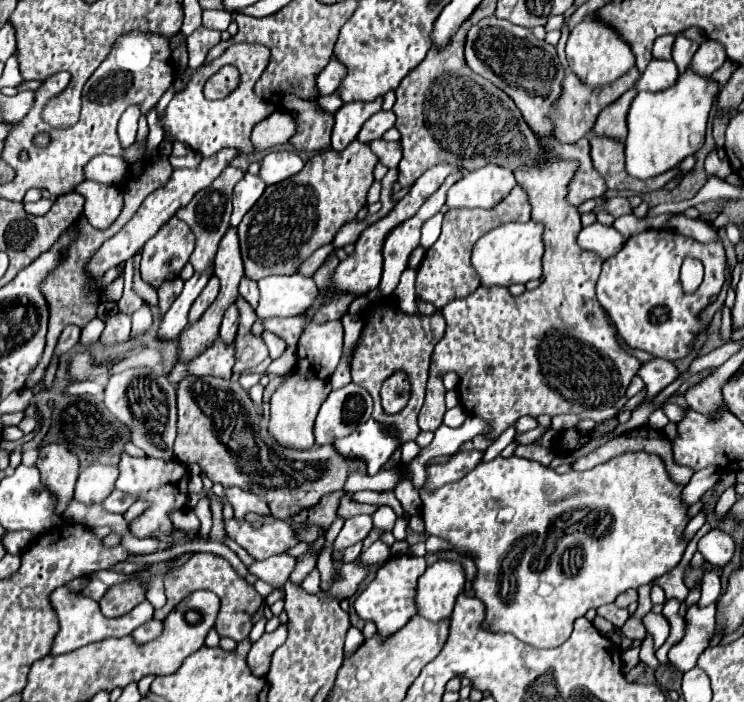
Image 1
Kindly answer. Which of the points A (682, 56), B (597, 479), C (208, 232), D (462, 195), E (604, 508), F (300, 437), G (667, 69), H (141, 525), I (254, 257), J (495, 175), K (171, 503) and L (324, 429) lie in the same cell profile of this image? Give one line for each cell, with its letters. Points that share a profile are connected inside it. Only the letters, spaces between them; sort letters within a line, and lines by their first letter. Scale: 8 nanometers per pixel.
A
B E
C
D J
F
G
H K
I
L

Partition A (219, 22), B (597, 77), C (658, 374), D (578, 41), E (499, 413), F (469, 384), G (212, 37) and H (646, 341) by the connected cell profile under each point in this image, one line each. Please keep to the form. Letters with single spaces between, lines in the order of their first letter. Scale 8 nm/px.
A
B D
C
E F
G
H

